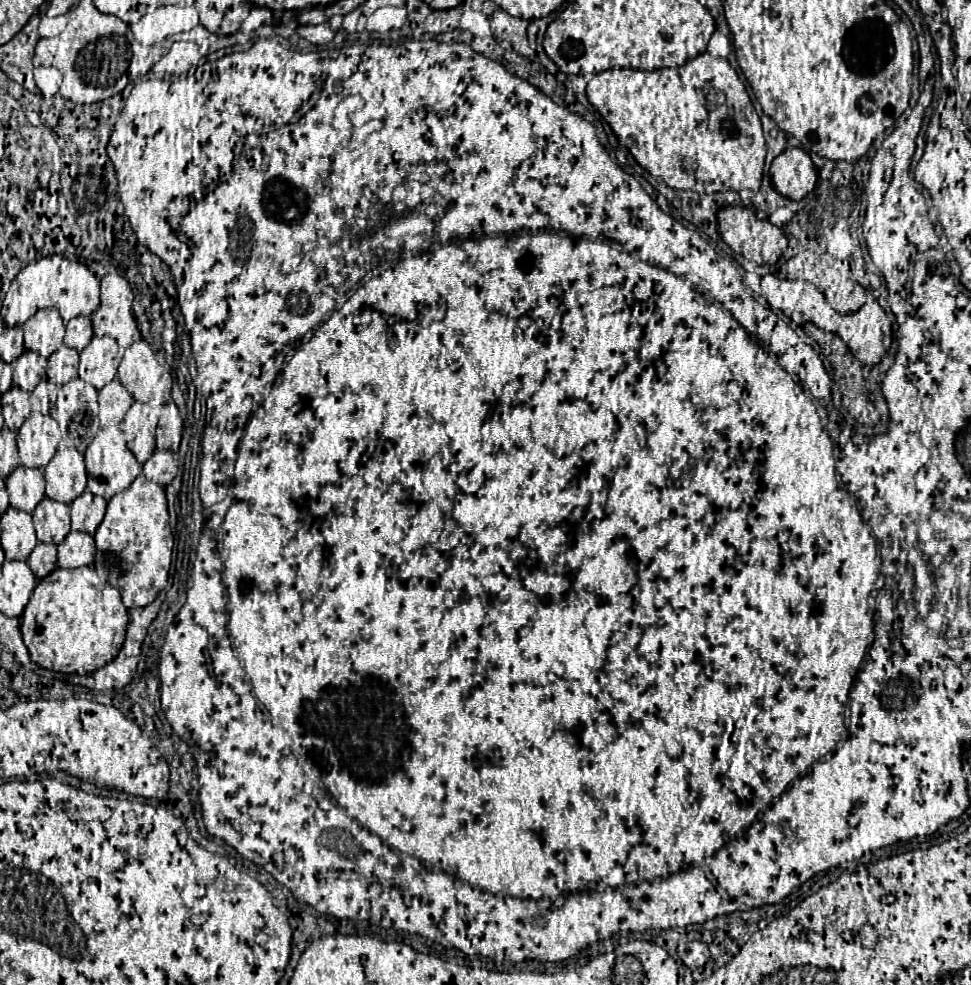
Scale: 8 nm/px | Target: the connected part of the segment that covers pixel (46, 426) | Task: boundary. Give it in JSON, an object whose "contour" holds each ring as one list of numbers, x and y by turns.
{"contour":[[30,414,18,430,20,464,44,468,54,456,62,436,50,414]]}

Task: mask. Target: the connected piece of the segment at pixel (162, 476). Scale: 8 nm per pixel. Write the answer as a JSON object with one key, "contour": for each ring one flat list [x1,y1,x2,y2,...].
{"contour":[[154,450,142,464,142,476,166,486,178,472,174,454,170,450]]}

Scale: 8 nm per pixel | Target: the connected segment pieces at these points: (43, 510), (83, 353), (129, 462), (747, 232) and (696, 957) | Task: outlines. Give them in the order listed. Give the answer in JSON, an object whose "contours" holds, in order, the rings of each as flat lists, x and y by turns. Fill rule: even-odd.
{"contours":[[[40,498,40,502,32,508,34,528,40,542,60,542,70,530,68,504,58,502,54,498]],[[94,334,78,352,78,376,90,382,94,388,100,388,116,378,120,358,120,348,112,336]],[[116,424,106,426,96,432,92,442,84,450,84,464,86,464,86,474,88,474,88,490,106,500,110,500,112,494,124,490,140,472,140,464,136,462,136,456,126,446,122,430]],[[726,206,716,212,718,228,724,238,724,242,738,254,742,254,748,260,754,260,756,264,776,264,780,252,788,246,786,234,770,224,768,220,762,220,756,216,754,210,744,208,744,206]],[[680,942,678,944,678,958,688,968,700,968,708,960,708,948,702,942]]]}

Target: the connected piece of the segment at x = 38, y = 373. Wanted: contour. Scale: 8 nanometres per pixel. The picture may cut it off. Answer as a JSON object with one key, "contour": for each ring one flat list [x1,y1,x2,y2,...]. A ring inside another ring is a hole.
{"contour":[[24,350,18,358,12,360,12,380,24,390,34,388,42,380,44,370,46,358,34,350]]}

